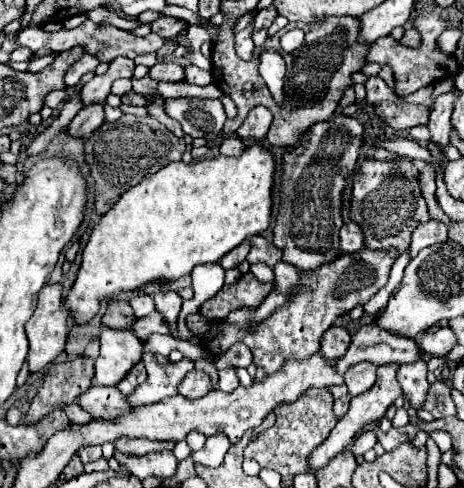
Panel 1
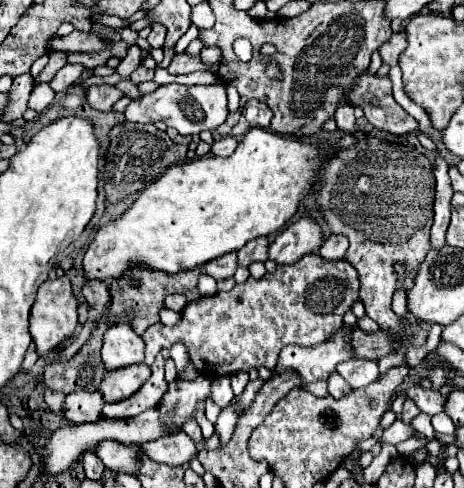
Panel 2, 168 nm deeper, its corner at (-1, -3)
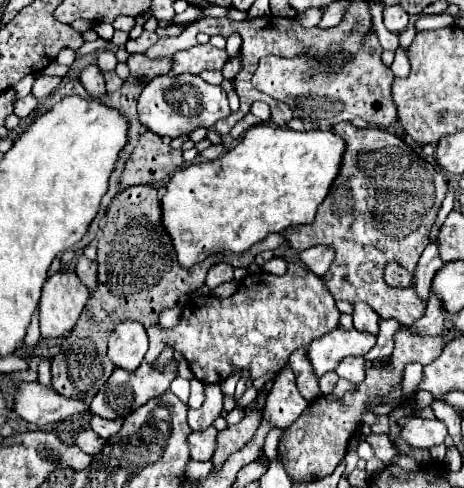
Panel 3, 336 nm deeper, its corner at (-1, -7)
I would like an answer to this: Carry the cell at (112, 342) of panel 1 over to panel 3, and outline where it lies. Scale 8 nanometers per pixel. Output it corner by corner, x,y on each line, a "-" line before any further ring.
122,321
110,333
108,357
116,367
122,367
128,371
138,369
146,351
148,351
148,335
142,323

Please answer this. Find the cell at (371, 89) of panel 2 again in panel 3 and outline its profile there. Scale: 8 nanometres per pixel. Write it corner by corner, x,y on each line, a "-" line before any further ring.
372,27
364,37
362,47
352,55
352,59
346,65
342,65
338,73
332,73
332,69
322,65
322,61
318,61
318,67
314,69
314,63
306,55
290,59
270,55
260,59
258,69
252,77
252,85
254,89
270,95
272,99
288,103
294,117
318,129
332,129
336,123
350,121
352,117
360,117
368,121
372,127
384,129
392,125
398,119
398,115
394,101
390,97
394,73
390,67
382,63
380,53
382,47

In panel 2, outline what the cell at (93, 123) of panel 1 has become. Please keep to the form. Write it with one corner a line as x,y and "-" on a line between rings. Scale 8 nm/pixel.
96,85
86,91
88,105
96,111
110,111
110,107
122,97
122,93
114,85

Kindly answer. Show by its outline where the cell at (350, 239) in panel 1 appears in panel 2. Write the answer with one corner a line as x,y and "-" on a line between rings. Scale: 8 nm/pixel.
330,235
324,245
320,247
318,255
322,255
324,259
330,259
330,261
336,261
336,259
342,259
348,251
348,239
344,235

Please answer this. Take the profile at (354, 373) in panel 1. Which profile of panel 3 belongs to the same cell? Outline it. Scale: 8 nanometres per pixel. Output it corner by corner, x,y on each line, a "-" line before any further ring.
346,357
338,363
336,367
336,373
338,377
344,377
352,383
362,383
364,381
364,357

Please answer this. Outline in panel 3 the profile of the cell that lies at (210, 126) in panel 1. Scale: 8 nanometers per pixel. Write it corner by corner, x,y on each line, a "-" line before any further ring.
168,73
148,81
138,99
138,113
140,123
148,125
150,131
168,137
180,137
192,133
196,127
212,127
216,121
230,115
230,107
228,97
220,85
210,85
200,75

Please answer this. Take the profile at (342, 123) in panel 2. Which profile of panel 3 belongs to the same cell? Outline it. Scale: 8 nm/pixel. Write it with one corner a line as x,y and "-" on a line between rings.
338,123
332,131
346,141
346,153
340,167
340,175
336,177
328,197
318,207
316,221
312,225
298,225
284,231
288,247
294,251
302,251
320,243
334,247
336,255
334,255
332,267
322,277
328,291
336,295
336,299
346,299
350,303
356,303
356,301
368,303
382,319
394,318
401,325
411,326
423,316
426,303
414,293
414,287
410,289
388,287
384,283
384,267
388,261
398,259
402,267
408,267
408,271
414,273
416,263
428,245
428,231
446,197
446,191
448,191
446,181
432,163
420,157
400,137
384,129
376,129
376,127
358,129
352,123

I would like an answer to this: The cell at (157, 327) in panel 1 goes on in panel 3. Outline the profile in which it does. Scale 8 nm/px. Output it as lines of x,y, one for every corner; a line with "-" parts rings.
288,265
284,275
254,271
240,281
238,291
228,299
192,295
176,327
148,327
150,349
146,361
152,363
160,351
170,345
186,357
194,377
202,383
222,383
232,373
244,369
250,369
252,379
278,373
288,363
294,349
308,347
312,339
324,337
328,331
336,329
340,311
334,303
322,277
312,275
302,265

